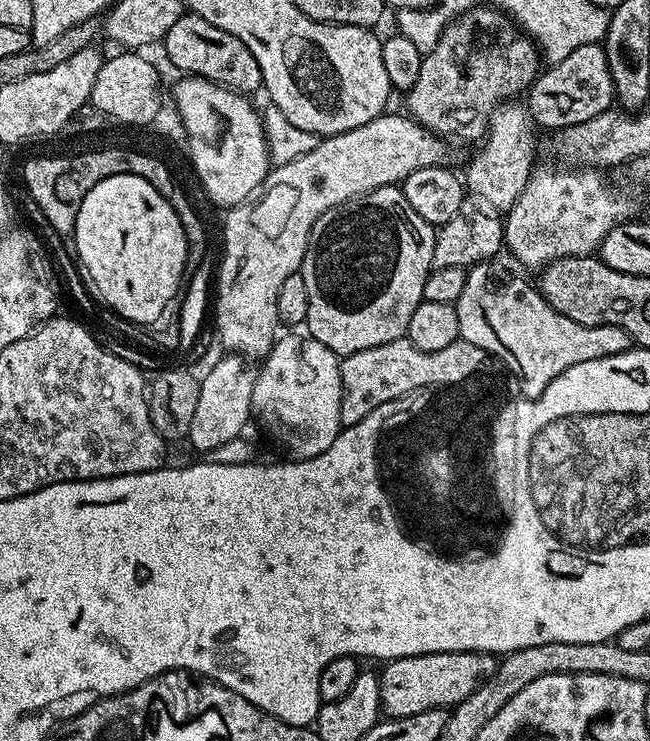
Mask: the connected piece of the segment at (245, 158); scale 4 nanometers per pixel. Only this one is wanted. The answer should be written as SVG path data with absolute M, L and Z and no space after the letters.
M184 74L179 79L172 88L171 103L184 124L188 153L191 156L191 171L195 179L204 189L204 195L209 201L212 199L214 203L224 204L223 206L245 203L267 181L270 171L268 142L264 135L261 113L258 110L256 113L255 106L248 101L251 99L243 92L235 92L201 76Z

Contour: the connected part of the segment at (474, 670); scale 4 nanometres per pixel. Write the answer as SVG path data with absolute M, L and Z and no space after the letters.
M431 652L421 656L403 656L383 665L380 677L380 706L385 717L422 714L422 710L461 704L488 677L496 673L497 657L491 652Z

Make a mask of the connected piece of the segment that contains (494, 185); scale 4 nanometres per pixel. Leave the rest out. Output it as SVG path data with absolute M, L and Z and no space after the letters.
M505 102L489 116L488 130L482 140L484 149L468 164L468 176L466 175L467 191L471 193L471 195L473 192L478 199L485 200L485 202L480 202L483 202L492 210L507 210L512 208L514 202L518 202L522 190L526 190L526 182L531 178L534 171L534 163L532 164L532 158L536 154L536 136L532 133L534 121L527 107L525 107L523 103L516 103L520 102Z

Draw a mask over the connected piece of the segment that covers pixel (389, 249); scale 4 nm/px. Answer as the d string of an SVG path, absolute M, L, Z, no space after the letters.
M403 187L375 188L334 206L314 222L300 267L310 294L306 321L307 335L326 346L339 358L401 339L410 326L410 317L424 299L428 273L432 271L437 229L427 224L406 202Z

